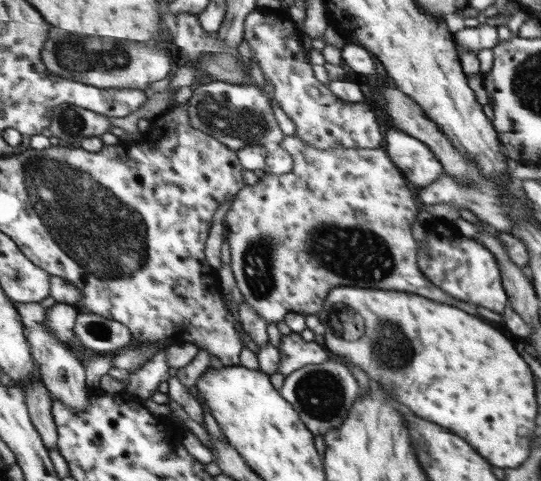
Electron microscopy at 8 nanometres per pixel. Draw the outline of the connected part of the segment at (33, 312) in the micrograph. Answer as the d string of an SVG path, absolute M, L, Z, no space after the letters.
M16 302L16 306L20 308L21 319L24 320L28 339L32 344L32 353L40 365L40 379L47 385L54 399L61 400L65 406L69 406L73 410L85 410L89 406L89 395L85 389L85 367L75 359L75 355L71 353L71 349L65 345L65 342L61 342L61 339L57 338L57 334L53 334L46 325L48 309L41 303Z

